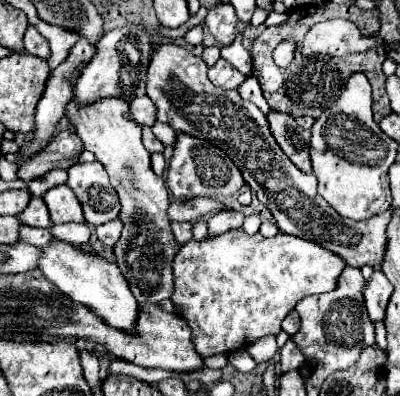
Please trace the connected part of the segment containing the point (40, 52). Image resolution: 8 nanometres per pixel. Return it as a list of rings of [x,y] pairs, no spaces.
[[[32,25],[28,27],[28,31],[24,35],[24,49],[26,49],[26,53],[36,55],[40,59],[48,59],[50,57],[50,47],[48,47],[46,37],[42,37]]]

